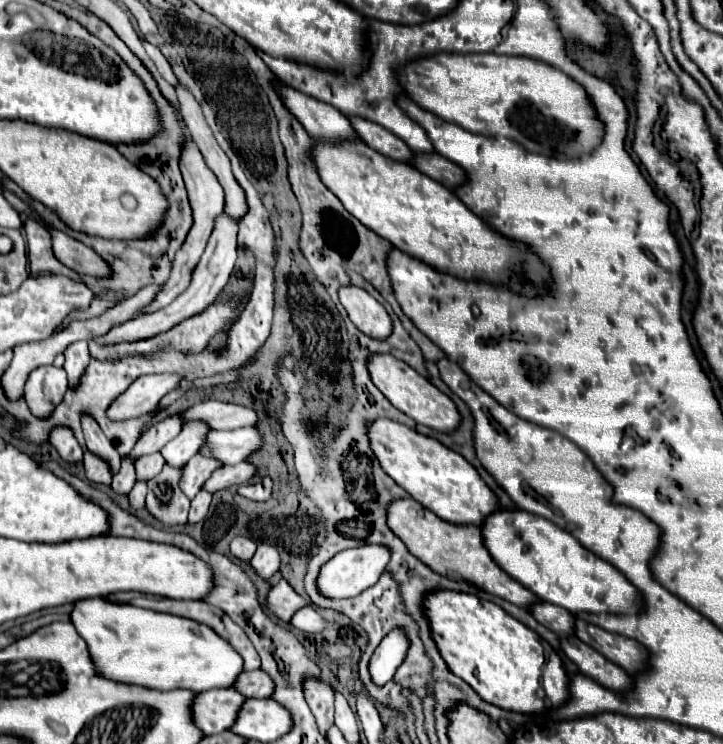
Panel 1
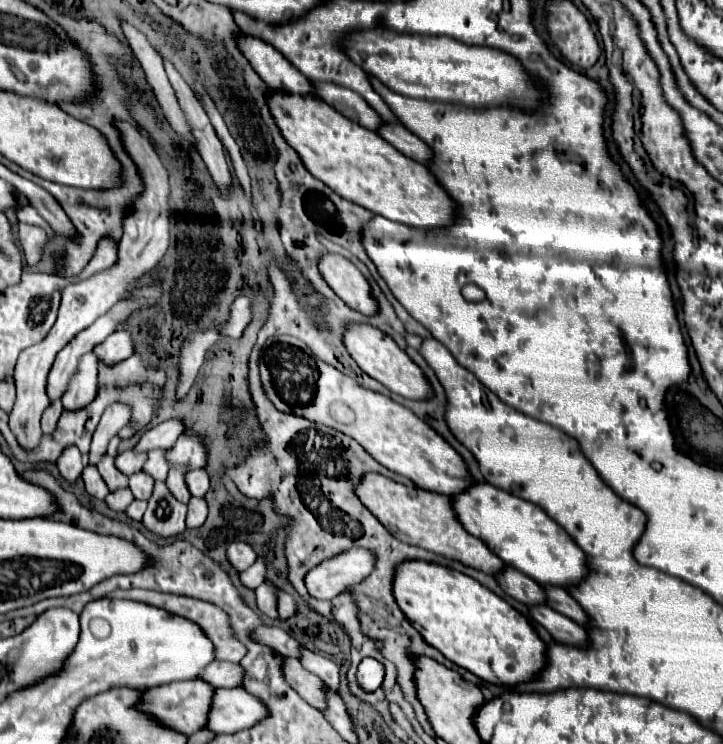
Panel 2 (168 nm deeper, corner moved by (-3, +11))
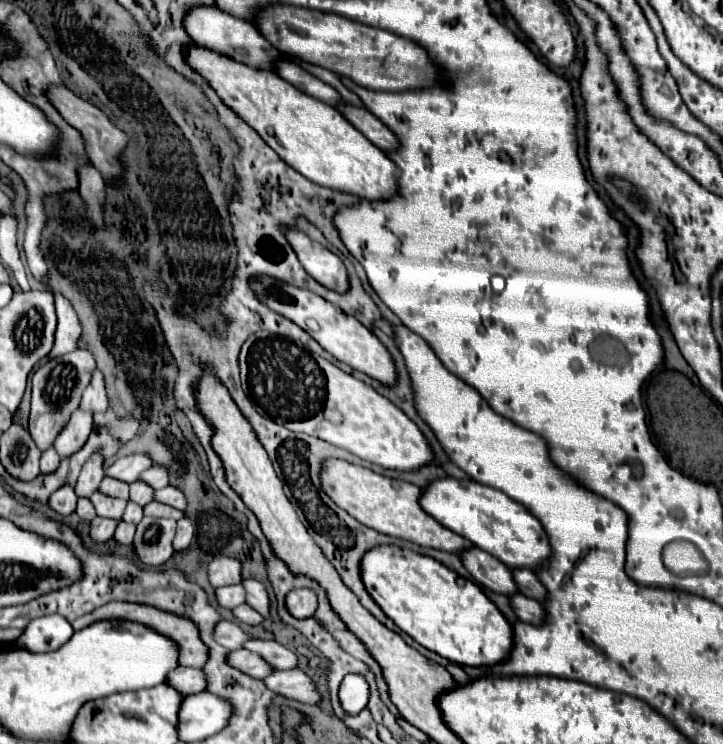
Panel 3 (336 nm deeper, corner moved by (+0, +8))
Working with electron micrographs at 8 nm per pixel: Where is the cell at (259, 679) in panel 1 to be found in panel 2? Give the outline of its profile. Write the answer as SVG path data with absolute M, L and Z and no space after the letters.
M216 660L216 664L210 664L200 678L210 682L214 688L236 688L240 686L240 680L244 680L244 668L240 668L238 662L232 664L226 660Z

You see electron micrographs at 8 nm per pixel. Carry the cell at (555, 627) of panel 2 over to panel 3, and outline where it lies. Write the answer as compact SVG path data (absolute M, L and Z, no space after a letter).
M513 593L509 597L509 603L511 603L511 609L515 611L515 615L523 621L523 623L541 623L545 619L545 611L543 611L543 605L535 599L529 599L521 593Z

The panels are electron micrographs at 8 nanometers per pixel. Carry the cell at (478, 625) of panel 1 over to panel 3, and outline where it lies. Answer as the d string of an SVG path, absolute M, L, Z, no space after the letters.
M381 545L373 547L373 551L367 551L361 557L361 581L365 583L365 589L373 597L373 601L385 611L385 615L407 635L411 635L419 645L423 645L429 651L439 653L441 657L459 663L459 665L495 665L509 657L511 641L513 641L513 629L509 627L509 621L501 615L501 611L485 597L481 587L473 583L471 579L465 579L457 575L455 571L447 569L439 561L427 555L413 553L405 547L397 545Z

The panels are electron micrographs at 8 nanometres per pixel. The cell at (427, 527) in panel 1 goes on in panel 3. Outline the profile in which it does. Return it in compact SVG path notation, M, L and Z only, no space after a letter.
M325 459L325 467L321 467L321 483L325 487L325 493L349 515L353 515L359 523L385 533L393 535L399 539L407 539L411 543L423 545L423 547L433 547L439 551L447 553L459 553L465 547L471 547L467 539L461 535L441 527L431 515L427 515L419 507L419 497L421 489L399 479L389 479L383 475L373 473L371 469L341 461L341 459Z

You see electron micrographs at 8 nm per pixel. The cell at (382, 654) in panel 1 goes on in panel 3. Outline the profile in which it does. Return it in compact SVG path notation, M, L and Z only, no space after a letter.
M345 675L339 687L339 703L347 715L357 715L367 707L369 685L361 675Z

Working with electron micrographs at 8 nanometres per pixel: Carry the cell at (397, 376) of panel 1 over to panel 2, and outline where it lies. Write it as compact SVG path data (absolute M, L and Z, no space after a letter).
M352 324L346 328L344 334L344 344L350 352L350 356L356 360L356 364L374 380L378 380L380 384L384 384L390 392L400 394L408 400L430 400L434 398L434 388L432 384L426 380L424 372L420 370L418 364L414 364L408 354L384 332L380 332L374 326L368 324Z

